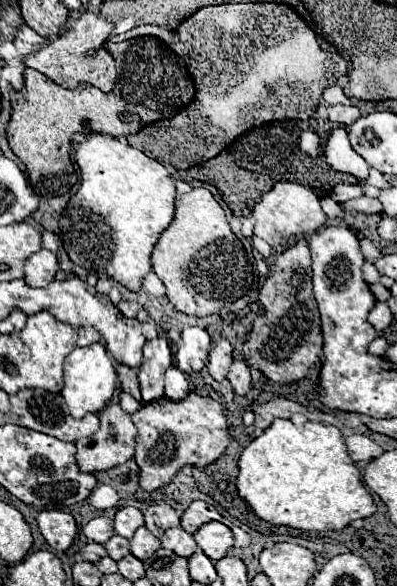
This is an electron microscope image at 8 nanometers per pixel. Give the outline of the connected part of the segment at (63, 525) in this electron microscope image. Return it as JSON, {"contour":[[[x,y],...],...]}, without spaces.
{"contour":[[[41,511],[37,517],[37,523],[39,523],[41,535],[53,549],[65,551],[71,547],[73,537],[77,533],[73,515],[63,511]]]}

